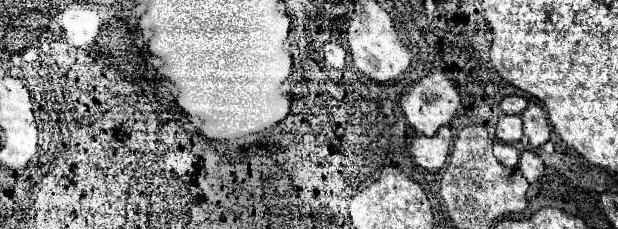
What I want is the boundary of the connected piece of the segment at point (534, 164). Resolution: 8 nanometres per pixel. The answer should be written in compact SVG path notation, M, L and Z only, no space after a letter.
M524 150L524 152L520 154L518 168L520 168L520 172L524 174L524 178L526 178L530 184L534 184L534 182L542 176L544 162L542 162L542 158L540 158L536 152L532 152L532 150Z

